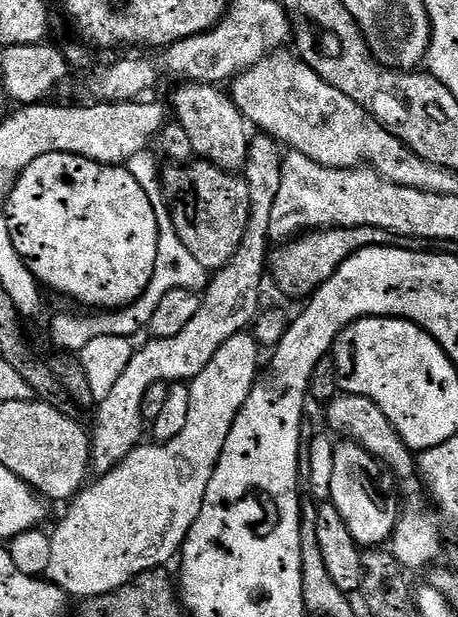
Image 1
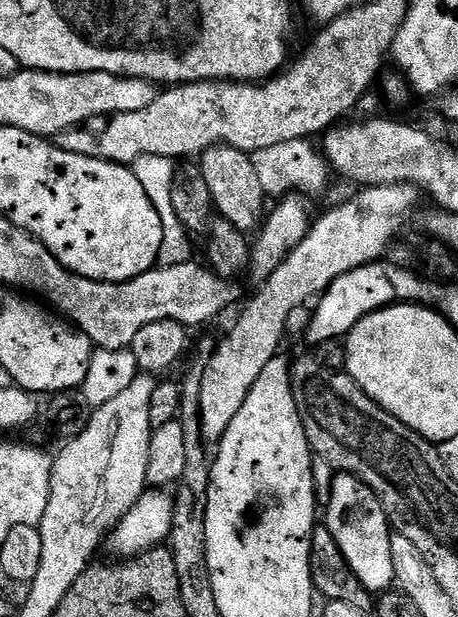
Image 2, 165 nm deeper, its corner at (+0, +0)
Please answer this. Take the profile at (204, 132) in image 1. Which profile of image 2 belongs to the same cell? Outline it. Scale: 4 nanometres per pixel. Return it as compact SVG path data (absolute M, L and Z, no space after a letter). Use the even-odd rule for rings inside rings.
M216 144L202 153L198 165L210 188L212 206L219 219L230 222L230 226L234 226L239 232L255 233L266 216L266 194L262 190L262 182L258 182L258 170L254 170L251 155L234 146Z

